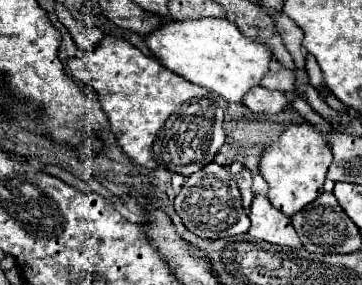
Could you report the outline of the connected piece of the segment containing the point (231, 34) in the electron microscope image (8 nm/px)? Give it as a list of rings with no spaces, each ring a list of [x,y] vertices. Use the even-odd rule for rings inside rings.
[[[166,17],[166,23],[146,35],[144,43],[160,61],[160,65],[192,81],[194,85],[222,95],[232,103],[238,103],[246,91],[258,85],[272,59],[272,53],[264,45],[250,41],[232,21],[214,17],[186,21],[174,21],[172,17]]]

